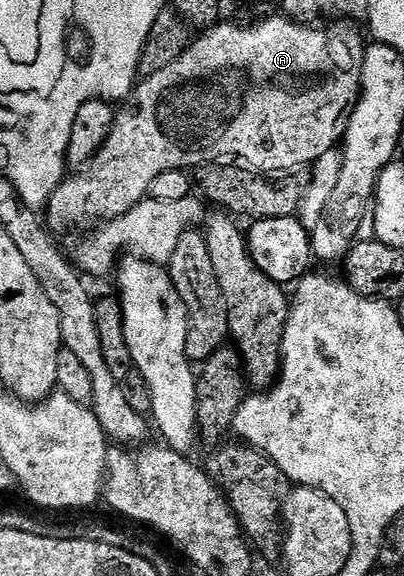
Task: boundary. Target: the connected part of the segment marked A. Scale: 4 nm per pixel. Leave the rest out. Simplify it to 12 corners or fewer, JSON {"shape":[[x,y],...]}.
{"shape":[[348,20],[221,21],[141,77],[47,229],[162,172],[279,175],[360,96]]}

